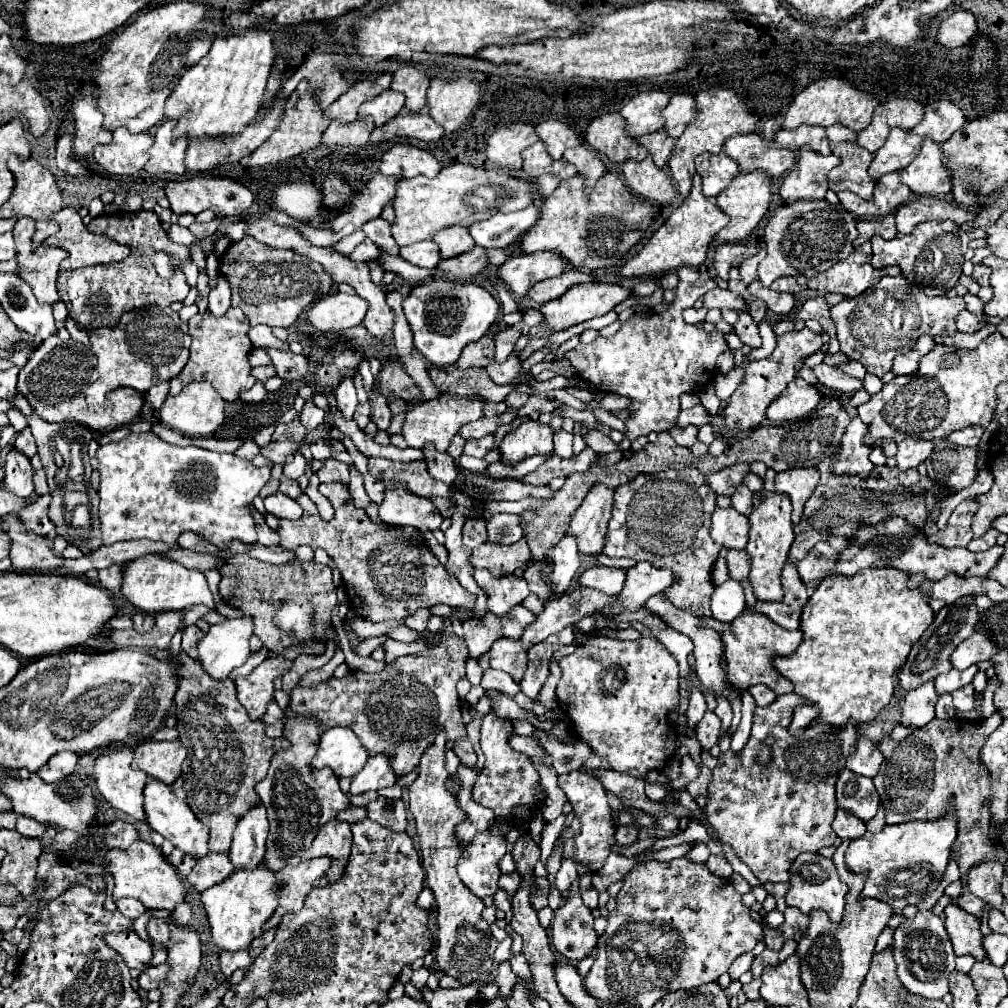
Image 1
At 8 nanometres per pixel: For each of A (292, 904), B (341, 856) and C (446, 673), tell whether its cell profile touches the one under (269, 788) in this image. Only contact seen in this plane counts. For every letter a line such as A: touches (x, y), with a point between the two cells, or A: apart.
A: touches (290, 865)
B: touches (315, 837)
C: touches (308, 717)

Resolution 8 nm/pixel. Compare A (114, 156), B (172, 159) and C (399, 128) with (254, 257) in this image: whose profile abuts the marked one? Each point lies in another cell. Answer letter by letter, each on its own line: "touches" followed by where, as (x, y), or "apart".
A: apart
B: apart
C: apart

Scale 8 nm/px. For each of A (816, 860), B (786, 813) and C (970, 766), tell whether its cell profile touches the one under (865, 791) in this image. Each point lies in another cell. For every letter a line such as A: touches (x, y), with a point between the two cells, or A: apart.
A: apart
B: touches (834, 788)
C: touches (877, 792)

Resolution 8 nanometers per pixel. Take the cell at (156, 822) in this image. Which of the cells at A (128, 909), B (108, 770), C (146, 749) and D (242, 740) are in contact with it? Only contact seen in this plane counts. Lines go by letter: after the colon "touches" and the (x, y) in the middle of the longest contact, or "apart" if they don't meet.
A: apart
B: touches (143, 799)
C: touches (160, 781)
D: touches (200, 821)

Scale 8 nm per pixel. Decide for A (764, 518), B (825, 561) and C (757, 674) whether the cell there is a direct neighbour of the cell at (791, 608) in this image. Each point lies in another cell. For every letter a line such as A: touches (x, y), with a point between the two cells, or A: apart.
A: touches (781, 588)
B: touches (801, 579)
C: touches (772, 620)

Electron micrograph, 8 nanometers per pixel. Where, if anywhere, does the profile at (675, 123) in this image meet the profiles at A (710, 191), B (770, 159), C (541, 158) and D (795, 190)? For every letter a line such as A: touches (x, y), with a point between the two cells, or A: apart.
A: apart
B: apart
C: apart
D: apart

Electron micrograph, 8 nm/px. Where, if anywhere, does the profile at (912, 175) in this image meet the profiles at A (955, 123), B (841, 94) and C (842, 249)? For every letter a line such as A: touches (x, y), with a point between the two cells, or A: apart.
A: touches (932, 140)
B: apart
C: apart

